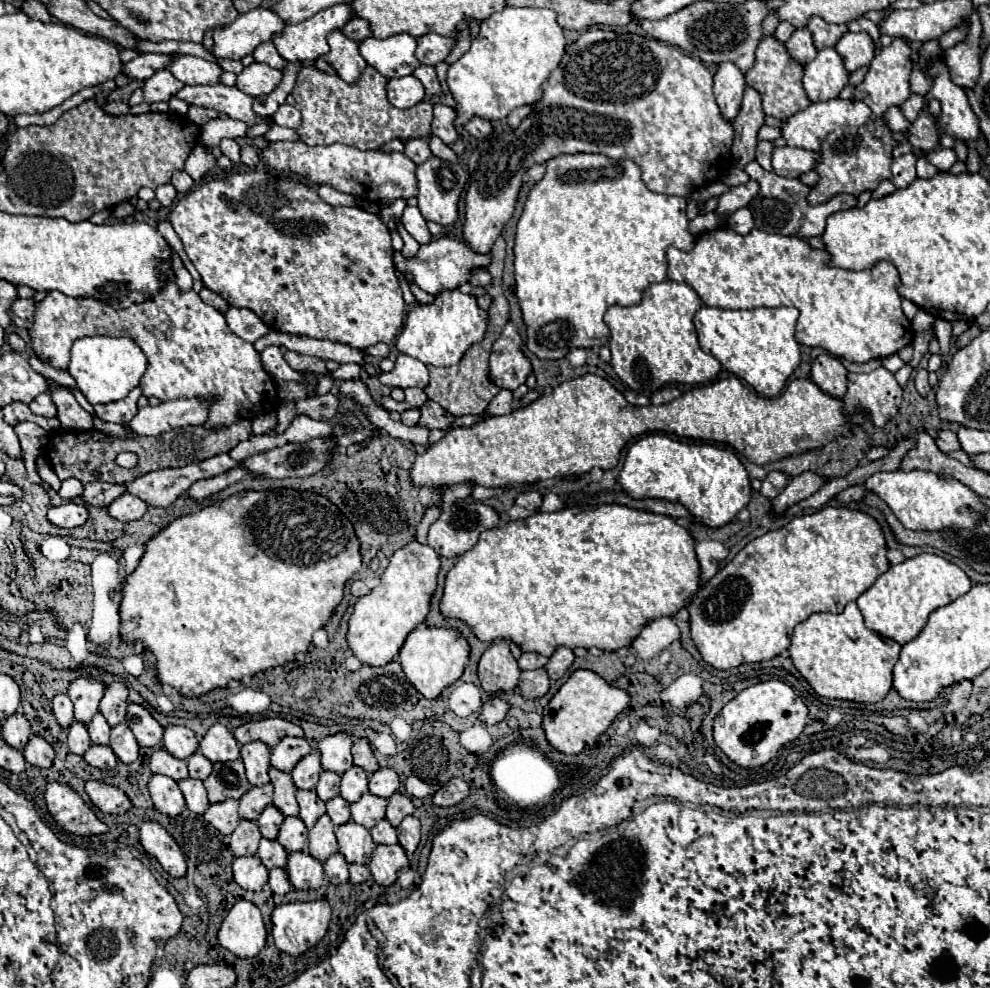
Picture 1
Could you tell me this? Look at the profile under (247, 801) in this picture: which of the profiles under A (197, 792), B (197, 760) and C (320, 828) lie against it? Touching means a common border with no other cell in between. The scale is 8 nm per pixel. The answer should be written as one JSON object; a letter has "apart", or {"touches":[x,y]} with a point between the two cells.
{"A":"apart","B":"apart","C":"apart"}

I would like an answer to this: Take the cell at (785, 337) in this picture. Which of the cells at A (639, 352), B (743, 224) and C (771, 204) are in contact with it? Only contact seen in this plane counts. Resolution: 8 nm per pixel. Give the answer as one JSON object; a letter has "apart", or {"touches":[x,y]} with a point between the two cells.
{"A":{"touches":[699,342]},"B":"apart","C":"apart"}

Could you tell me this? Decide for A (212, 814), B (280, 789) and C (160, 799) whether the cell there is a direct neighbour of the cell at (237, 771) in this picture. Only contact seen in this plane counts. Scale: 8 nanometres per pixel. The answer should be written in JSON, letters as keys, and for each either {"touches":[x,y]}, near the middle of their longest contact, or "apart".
{"A":{"touches":[225,800]},"B":"apart","C":"apart"}

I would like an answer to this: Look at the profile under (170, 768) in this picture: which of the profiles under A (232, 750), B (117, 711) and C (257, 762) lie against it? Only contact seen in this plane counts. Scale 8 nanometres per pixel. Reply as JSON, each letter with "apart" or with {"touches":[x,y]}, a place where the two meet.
{"A":"apart","B":"apart","C":"apart"}

